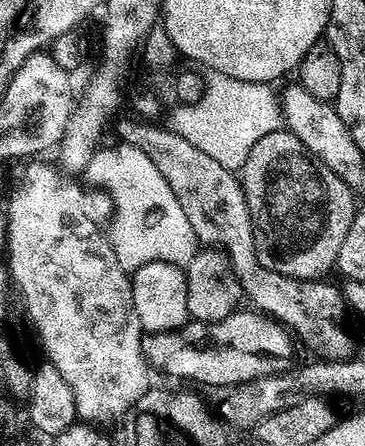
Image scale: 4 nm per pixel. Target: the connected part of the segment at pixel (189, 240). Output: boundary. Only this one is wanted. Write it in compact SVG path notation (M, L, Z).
M119 143L114 147L100 147L83 176L93 190L103 191L112 203L112 229L107 230L108 239L118 255L118 263L129 273L147 265L179 265L186 267L194 259L198 242L190 219L182 212L182 203L174 199L170 183L162 179L158 167L138 147Z

